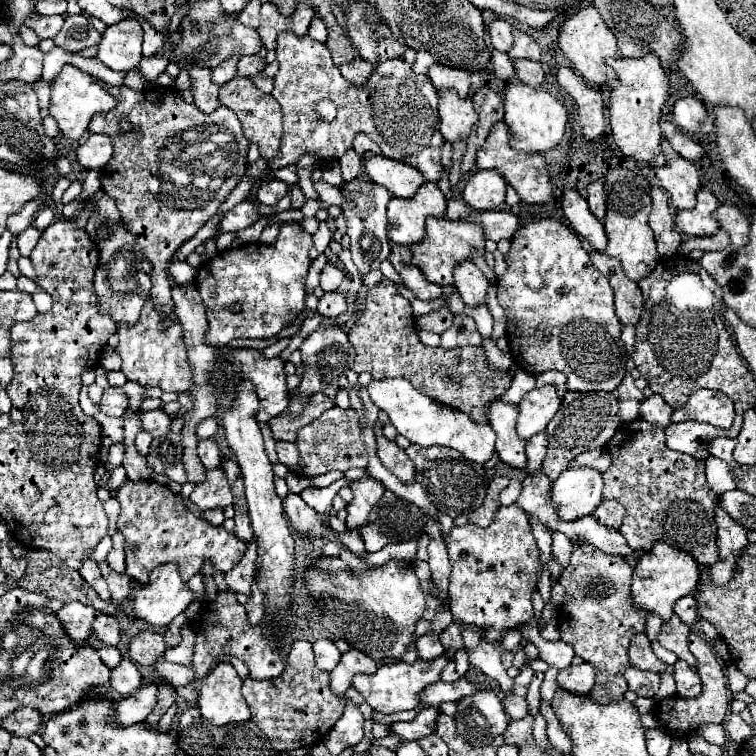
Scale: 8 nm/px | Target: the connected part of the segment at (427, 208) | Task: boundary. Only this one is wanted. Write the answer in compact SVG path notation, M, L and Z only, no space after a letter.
M423 183L413 199L405 201L393 197L389 201L387 235L393 243L407 247L421 243L427 237L425 219L445 217L445 211L447 211L447 199L439 191L439 187L435 183Z

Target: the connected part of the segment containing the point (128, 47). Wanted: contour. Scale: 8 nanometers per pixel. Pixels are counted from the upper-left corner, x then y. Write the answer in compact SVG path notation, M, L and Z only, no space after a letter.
M123 19L105 29L95 57L113 71L131 71L141 61L141 45L141 23L137 19Z

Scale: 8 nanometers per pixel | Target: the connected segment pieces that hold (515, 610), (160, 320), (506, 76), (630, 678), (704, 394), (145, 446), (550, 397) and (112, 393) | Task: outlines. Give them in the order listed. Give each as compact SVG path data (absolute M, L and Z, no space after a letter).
M501 507L489 527L467 523L453 527L447 541L453 565L449 577L451 613L459 623L471 623L479 629L515 629L533 617L533 593L537 591L541 553L533 537L527 513L517 507Z
M151 297L145 299L139 321L133 325L121 323L117 335L119 335L119 345L115 347L115 351L123 359L121 373L129 381L137 381L139 385L147 387L161 387L163 391L169 393L189 391L195 385L193 369L187 359L187 345L183 339L181 323L177 317L173 317L171 325L165 325L165 311L161 307L155 307Z
M493 51L493 53L491 53L491 63L493 63L493 71L495 71L495 75L497 75L501 81L505 81L505 83L513 81L513 77L515 77L515 69L513 69L513 63L511 63L511 59L509 59L507 53Z
M629 667L625 671L625 679L629 683L629 689L633 689L639 697L653 697L659 689L659 675L653 671Z
M701 389L691 395L691 409L697 409L697 413L703 413L707 409L707 423L729 427L733 423L733 401L721 393L711 389Z
M139 431L137 439L135 439L137 451L139 451L141 455L147 455L147 453L149 453L149 445L151 445L151 441L153 441L153 437L151 437L147 431Z
M543 385L541 389L533 389L519 403L519 419L517 419L517 435L521 439L531 439L541 433L547 423L553 419L561 405L555 385Z
M107 387L103 391L103 397L101 397L101 411L105 415L111 415L111 417L121 417L125 415L127 411L127 405L129 405L129 399L125 395L125 391L121 387Z

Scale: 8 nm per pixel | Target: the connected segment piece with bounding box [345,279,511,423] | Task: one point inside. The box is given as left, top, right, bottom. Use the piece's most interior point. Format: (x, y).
(385, 339)

